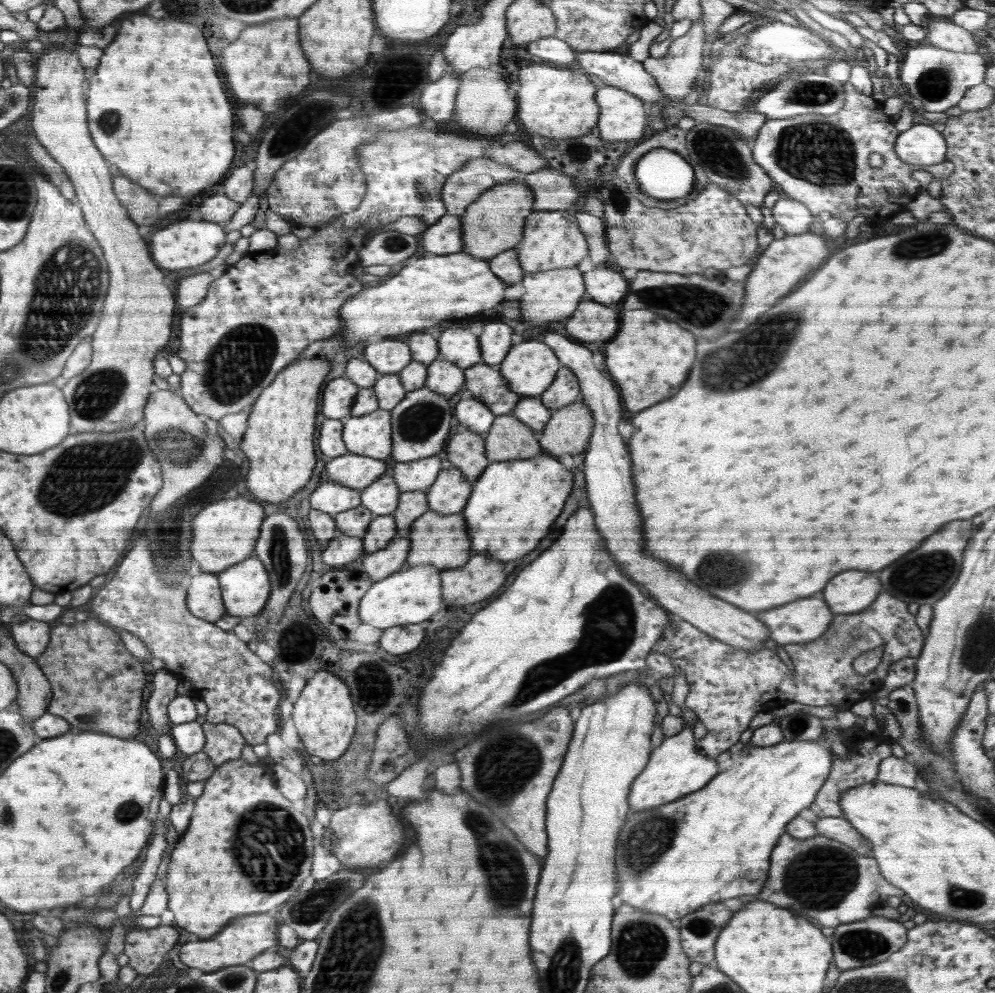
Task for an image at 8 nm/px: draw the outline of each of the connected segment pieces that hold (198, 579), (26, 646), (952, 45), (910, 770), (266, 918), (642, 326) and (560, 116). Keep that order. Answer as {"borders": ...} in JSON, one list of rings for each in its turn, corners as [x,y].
{"borders":[[[[202,573],[192,577],[188,586],[187,606],[191,614],[207,622],[216,623],[227,614],[226,604],[223,602],[222,586],[219,575]]],[[[18,617],[10,625],[16,646],[30,658],[38,658],[50,642],[51,627],[46,622]]],[[[930,17],[924,43],[952,52],[976,53],[978,44],[974,34],[955,24],[949,18]]],[[[894,755],[879,764],[877,780],[886,784],[914,788],[920,786],[917,768],[905,758]]],[[[252,914],[248,918],[236,918],[228,930],[222,930],[216,934],[212,940],[200,940],[200,942],[186,942],[180,949],[180,960],[182,964],[190,966],[192,970],[204,970],[203,973],[224,968],[224,966],[236,966],[236,964],[246,964],[260,952],[268,948],[276,947],[276,920],[270,914]]],[[[628,310],[616,338],[606,346],[606,370],[618,384],[624,406],[640,412],[674,396],[694,364],[694,346],[694,336],[674,322],[656,318],[652,310]]],[[[530,64],[520,70],[518,82],[517,115],[531,137],[542,137],[554,141],[581,140],[596,127],[600,107],[595,96],[599,87],[597,80],[590,81],[586,75],[568,69],[568,66]]]]}

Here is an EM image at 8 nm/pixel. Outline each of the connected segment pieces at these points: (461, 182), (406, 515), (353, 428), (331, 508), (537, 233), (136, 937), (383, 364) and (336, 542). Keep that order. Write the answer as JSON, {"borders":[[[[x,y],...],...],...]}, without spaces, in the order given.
{"borders":[[[[472,160],[448,176],[442,188],[446,214],[461,216],[482,193],[522,175],[510,165],[496,161]]],[[[425,490],[402,492],[399,503],[393,512],[396,521],[396,537],[408,537],[412,523],[429,510]]],[[[378,410],[344,419],[343,441],[347,452],[385,459],[391,455],[391,412]]],[[[327,481],[320,484],[310,496],[311,508],[332,515],[356,508],[361,504],[361,491],[343,483]]],[[[570,210],[532,211],[524,225],[522,238],[516,246],[520,267],[525,273],[540,273],[555,268],[572,268],[588,256],[589,246]]],[[[149,928],[129,931],[125,936],[123,953],[129,958],[128,966],[134,968],[137,974],[145,977],[164,962],[168,950],[172,950],[178,942],[176,928]]],[[[390,338],[370,342],[364,346],[362,358],[382,375],[399,373],[412,362],[412,353],[406,342]]],[[[336,534],[322,549],[321,561],[330,567],[347,565],[349,562],[364,556],[363,539],[357,536]]]]}

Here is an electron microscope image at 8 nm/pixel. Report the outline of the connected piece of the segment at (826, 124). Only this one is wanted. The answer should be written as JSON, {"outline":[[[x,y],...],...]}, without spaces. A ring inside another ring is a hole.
{"outline":[[[848,81],[843,82],[843,87],[846,98],[836,114],[797,115],[786,119],[766,120],[750,145],[753,159],[769,174],[782,195],[803,202],[815,216],[820,212],[830,212],[831,216],[850,221],[854,213],[866,211],[868,224],[884,223],[893,215],[906,210],[907,204],[922,190],[920,182],[912,178],[914,170],[926,170],[932,174],[934,181],[939,181],[953,173],[954,165],[945,160],[924,167],[900,160],[894,151],[899,132],[893,124],[893,119],[884,116],[884,101],[879,100],[877,96],[864,96]],[[872,153],[883,156],[884,165],[880,169],[870,167],[868,156]],[[883,210],[884,216],[880,218],[878,212]]]}

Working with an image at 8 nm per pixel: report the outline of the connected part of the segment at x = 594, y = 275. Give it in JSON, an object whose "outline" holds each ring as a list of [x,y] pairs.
{"outline":[[[596,266],[595,269],[583,274],[583,281],[586,288],[586,296],[594,298],[600,304],[616,304],[626,292],[628,292],[628,282],[620,274],[616,274],[613,266]]]}

